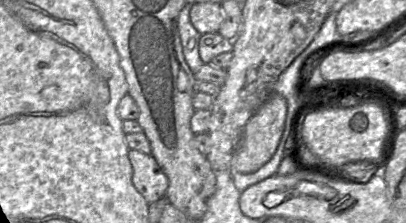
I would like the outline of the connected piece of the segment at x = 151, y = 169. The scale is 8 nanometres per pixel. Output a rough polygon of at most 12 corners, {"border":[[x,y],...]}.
{"border":[[130,149],[132,182],[150,204],[169,180],[156,159]]}

